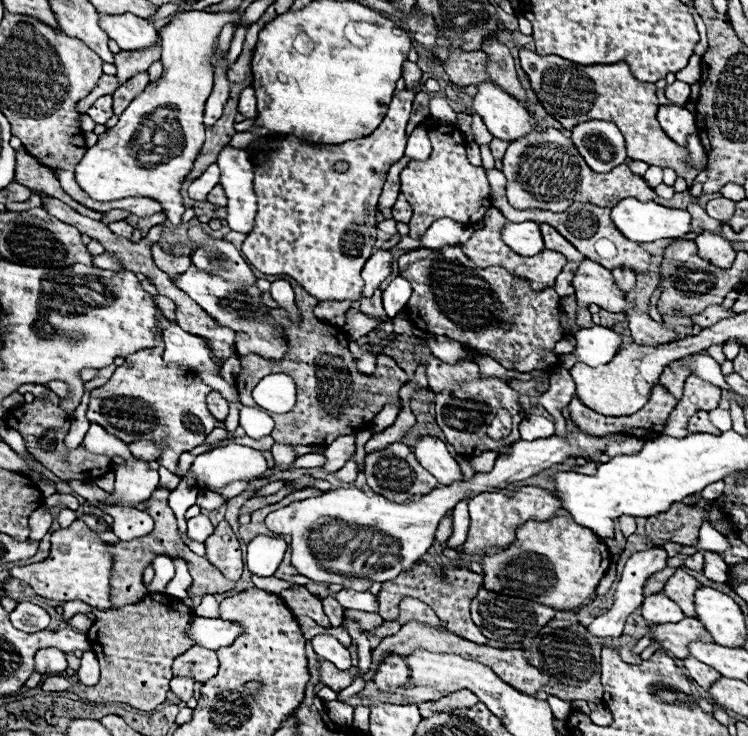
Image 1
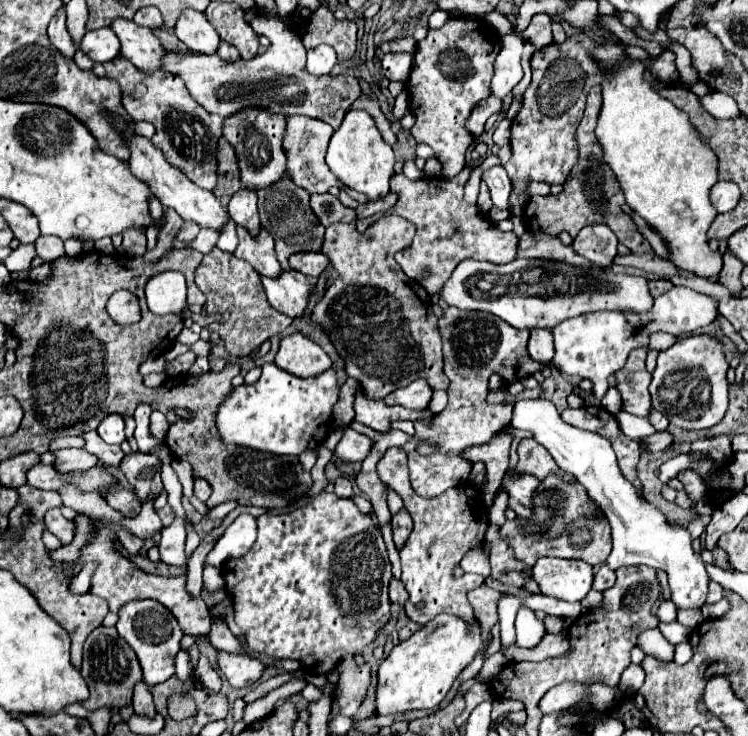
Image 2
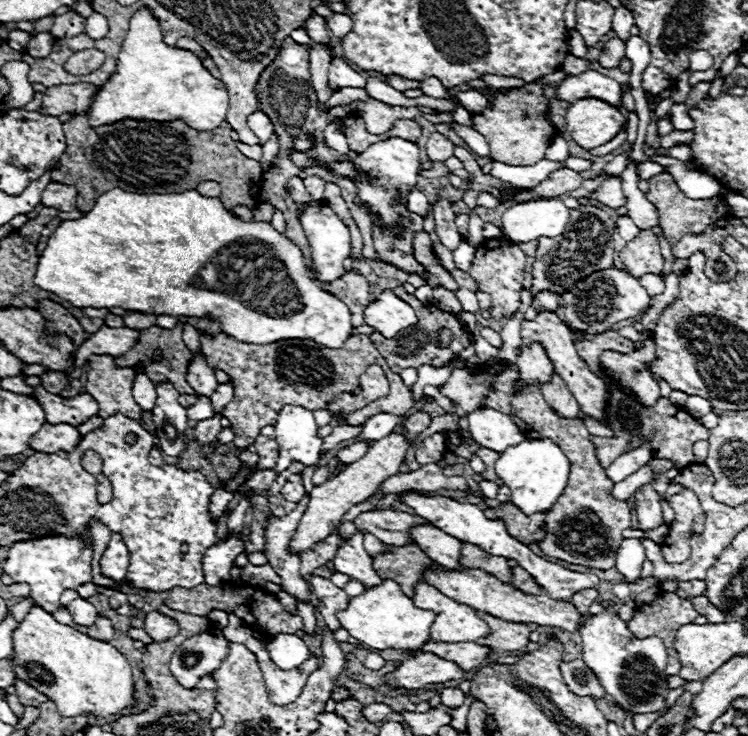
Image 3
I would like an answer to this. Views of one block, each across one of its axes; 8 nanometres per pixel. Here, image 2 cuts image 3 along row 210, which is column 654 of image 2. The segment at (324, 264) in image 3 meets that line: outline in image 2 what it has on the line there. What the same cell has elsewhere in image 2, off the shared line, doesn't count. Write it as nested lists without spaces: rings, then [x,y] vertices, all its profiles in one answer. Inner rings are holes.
[[[672,288],[670,292],[658,296],[648,312],[588,312],[560,322],[554,334],[554,364],[564,374],[576,374],[588,378],[594,384],[594,396],[602,400],[608,390],[608,378],[624,368],[626,358],[636,348],[648,348],[648,340],[654,332],[668,332],[672,336],[692,334],[718,316],[718,302],[712,296],[694,292],[690,288]]]

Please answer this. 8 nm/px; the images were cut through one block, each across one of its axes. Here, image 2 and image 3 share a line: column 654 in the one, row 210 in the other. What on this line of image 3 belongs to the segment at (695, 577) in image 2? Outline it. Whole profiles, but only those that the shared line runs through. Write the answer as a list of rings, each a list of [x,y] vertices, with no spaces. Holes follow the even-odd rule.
[[[536,200],[516,204],[502,216],[502,230],[512,242],[528,242],[542,236],[556,238],[564,234],[568,224],[568,208],[562,200]]]

